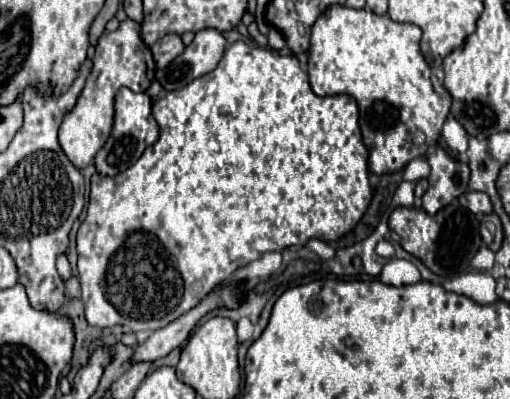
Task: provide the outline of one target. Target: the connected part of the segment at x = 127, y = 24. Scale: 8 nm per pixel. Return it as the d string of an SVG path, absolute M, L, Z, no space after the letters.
M125 20L119 24L117 30L113 32L103 32L95 56L93 56L93 70L91 76L87 78L87 84L75 104L75 108L65 114L61 128L59 128L59 144L67 158L73 162L77 168L87 168L97 150L107 142L113 126L113 98L119 88L127 86L135 92L143 92L149 88L149 84L155 78L155 62L151 58L149 46L141 40L141 26L133 20Z

